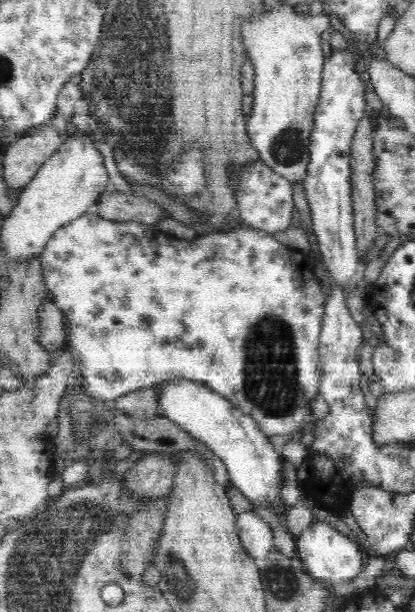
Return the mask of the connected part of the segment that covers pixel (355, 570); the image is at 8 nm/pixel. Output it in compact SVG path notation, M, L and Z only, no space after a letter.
M316 520L308 528L295 536L296 556L301 560L302 570L316 582L324 586L332 584L342 585L356 578L363 569L366 553L363 547L358 547L358 541L353 535L345 535L336 531L329 523Z

